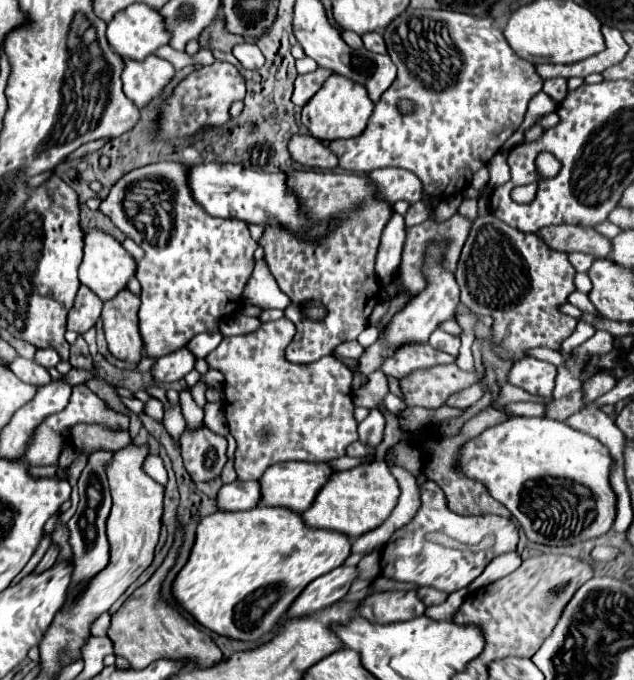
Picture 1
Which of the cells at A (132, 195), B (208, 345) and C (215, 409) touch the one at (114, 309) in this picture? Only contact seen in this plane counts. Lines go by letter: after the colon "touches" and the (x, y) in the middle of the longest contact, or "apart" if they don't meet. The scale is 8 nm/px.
A: touches (139, 328)
B: apart
C: apart

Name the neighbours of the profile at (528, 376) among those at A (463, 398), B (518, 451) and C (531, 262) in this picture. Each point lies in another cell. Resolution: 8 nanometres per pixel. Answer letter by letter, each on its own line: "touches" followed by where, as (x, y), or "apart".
A: apart
B: apart
C: touches (520, 360)

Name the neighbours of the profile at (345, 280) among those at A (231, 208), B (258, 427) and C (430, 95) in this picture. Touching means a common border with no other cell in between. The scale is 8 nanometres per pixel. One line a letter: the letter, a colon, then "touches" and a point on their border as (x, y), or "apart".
A: touches (296, 200)
B: touches (290, 342)
C: touches (353, 172)

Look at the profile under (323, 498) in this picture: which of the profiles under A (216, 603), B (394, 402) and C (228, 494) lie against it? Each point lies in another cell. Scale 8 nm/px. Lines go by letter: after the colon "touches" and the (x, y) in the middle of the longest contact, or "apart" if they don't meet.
A: touches (325, 528)
B: touches (389, 410)
C: apart

